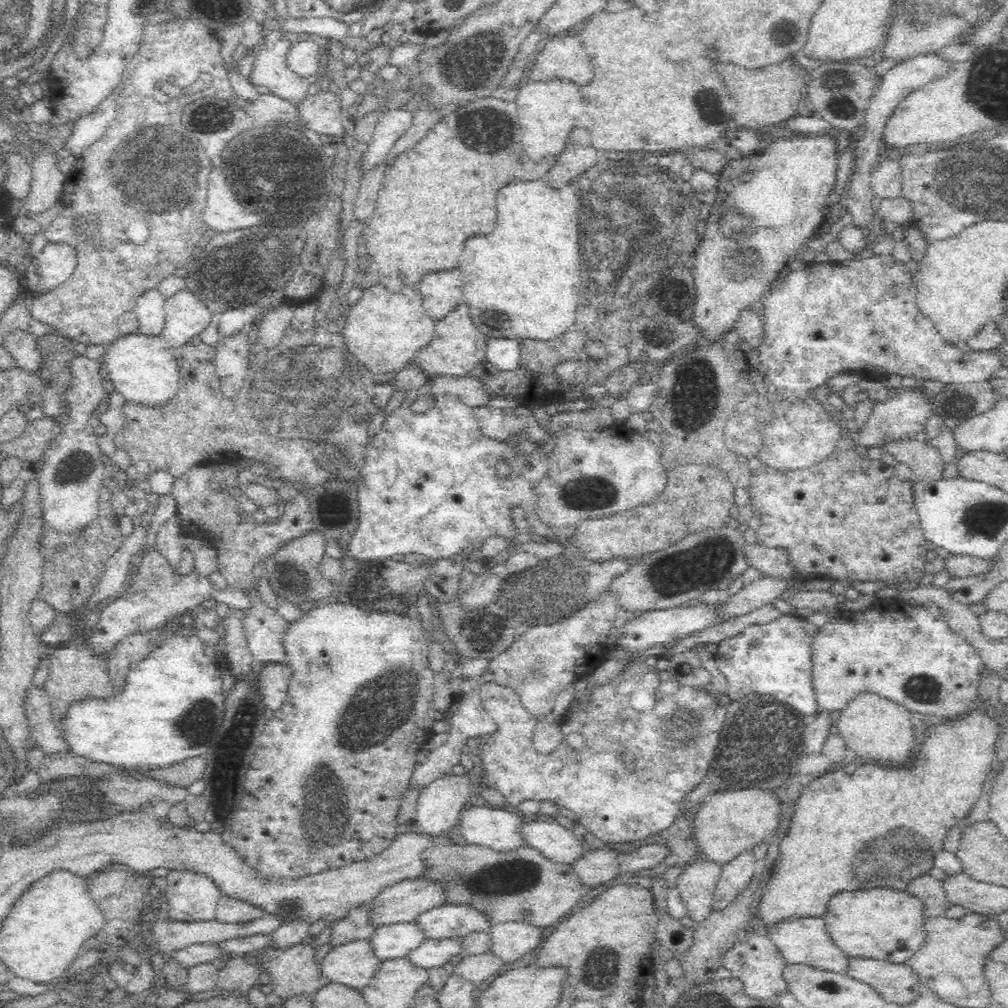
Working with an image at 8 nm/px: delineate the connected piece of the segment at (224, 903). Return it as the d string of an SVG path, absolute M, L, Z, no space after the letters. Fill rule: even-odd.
M221 895L215 910L215 919L225 924L246 923L265 914L262 905Z

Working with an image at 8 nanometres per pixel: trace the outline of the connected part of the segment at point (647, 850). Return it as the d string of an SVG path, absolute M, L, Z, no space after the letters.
M658 844L640 845L624 852L616 858L616 868L619 872L634 871L640 873L645 868L652 868L657 863L667 859L667 850Z

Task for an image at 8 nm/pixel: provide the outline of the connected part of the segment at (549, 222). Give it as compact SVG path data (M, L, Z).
M512 180L498 188L496 212L498 220L492 232L474 234L464 240L460 268L464 272L464 300L470 306L472 320L489 337L530 336L548 340L572 326L576 318L580 282L580 236L578 236L578 206L581 202L575 180L562 188L550 188L544 180Z

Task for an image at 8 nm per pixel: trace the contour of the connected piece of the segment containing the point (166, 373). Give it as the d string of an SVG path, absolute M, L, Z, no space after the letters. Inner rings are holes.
M132 333L113 340L102 356L101 362L107 369L116 392L136 402L158 406L172 398L180 388L180 366L171 348L168 348L162 337Z

